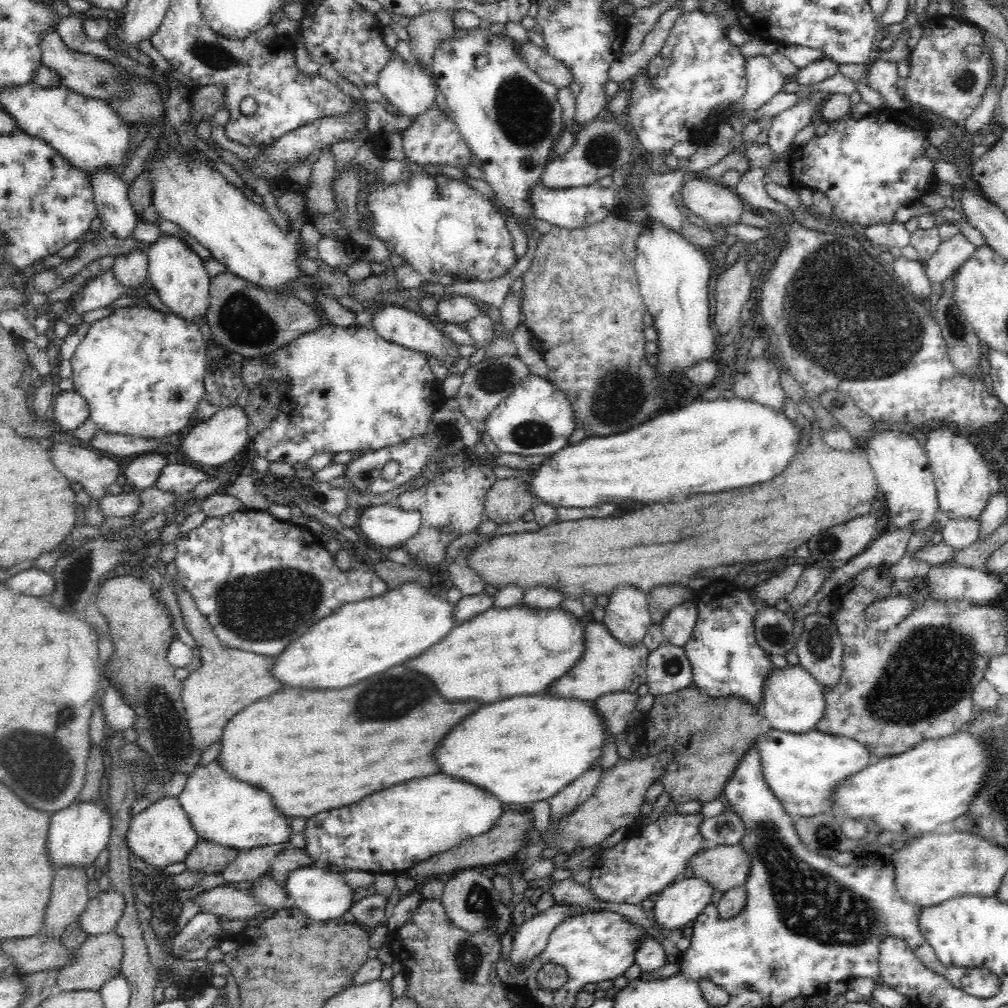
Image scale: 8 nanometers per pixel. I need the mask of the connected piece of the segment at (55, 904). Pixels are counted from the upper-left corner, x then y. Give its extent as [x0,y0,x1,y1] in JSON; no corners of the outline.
[38,868,88,938]

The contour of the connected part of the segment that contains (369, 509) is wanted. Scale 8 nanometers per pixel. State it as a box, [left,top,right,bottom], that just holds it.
[358,502,422,552]

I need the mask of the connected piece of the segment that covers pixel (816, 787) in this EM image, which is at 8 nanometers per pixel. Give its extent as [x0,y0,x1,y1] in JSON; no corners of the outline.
[756,728,873,821]

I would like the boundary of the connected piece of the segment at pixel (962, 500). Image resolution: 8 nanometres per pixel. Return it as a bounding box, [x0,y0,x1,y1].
[924,430,994,521]

